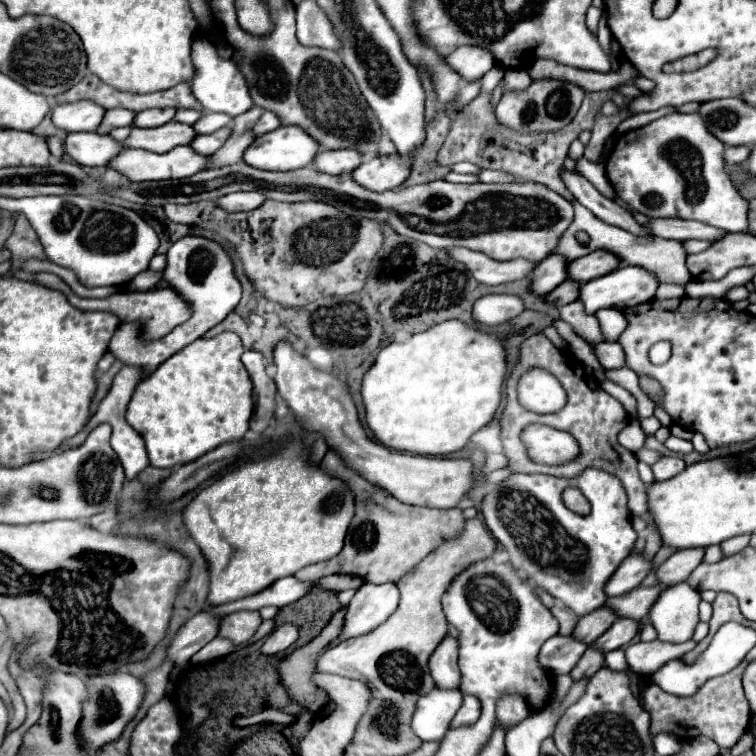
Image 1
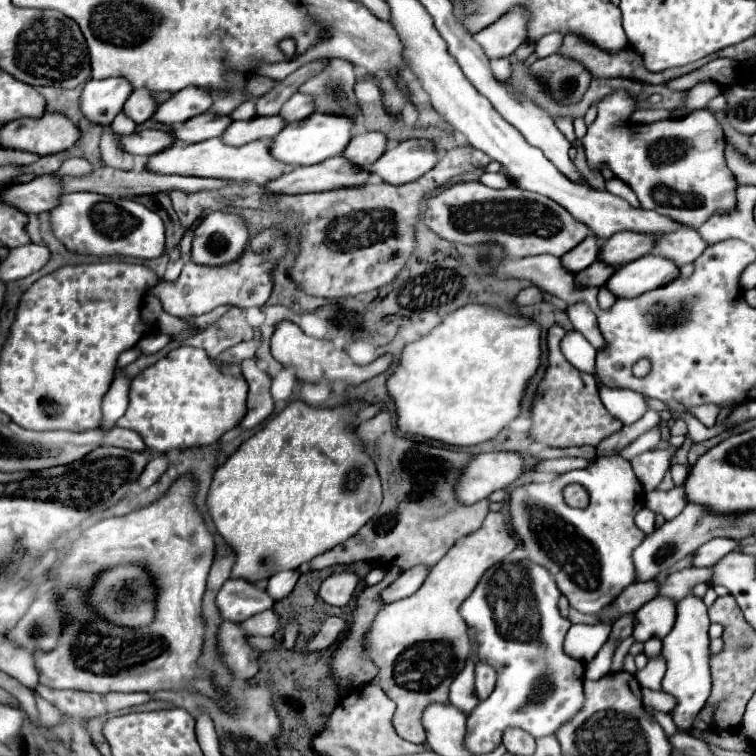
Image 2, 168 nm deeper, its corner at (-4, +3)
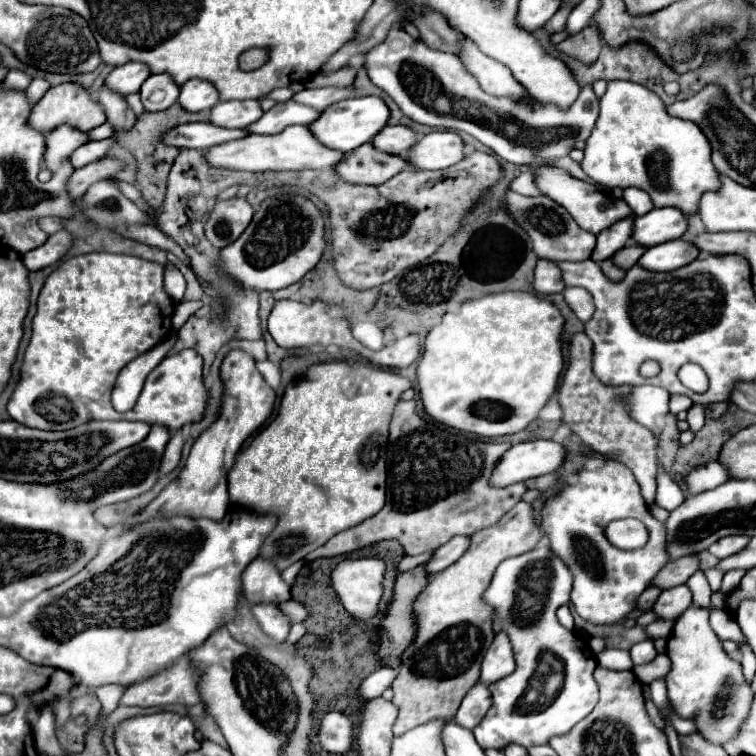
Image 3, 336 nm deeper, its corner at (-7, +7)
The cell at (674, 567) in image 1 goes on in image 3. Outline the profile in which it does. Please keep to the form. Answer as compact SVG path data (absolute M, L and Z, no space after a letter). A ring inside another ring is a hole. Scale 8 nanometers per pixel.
M735 535L735 537L723 537L719 539L715 545L711 545L711 553L719 559L725 559L725 557L731 557L739 551L745 549L745 545L749 543L749 537L743 537L743 535Z

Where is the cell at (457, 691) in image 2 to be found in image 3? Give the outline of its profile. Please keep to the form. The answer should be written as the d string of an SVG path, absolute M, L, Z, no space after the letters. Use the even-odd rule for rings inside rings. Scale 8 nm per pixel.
M477 683L463 697L461 707L459 707L459 711L457 711L453 721L457 725L465 727L465 729L473 729L473 727L477 727L483 721L483 717L487 715L489 707L491 707L491 693L489 693L489 689L483 683Z

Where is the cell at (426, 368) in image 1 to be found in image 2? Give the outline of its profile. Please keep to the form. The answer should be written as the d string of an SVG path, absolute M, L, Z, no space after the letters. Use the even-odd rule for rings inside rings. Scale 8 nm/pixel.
M466 305L450 313L442 325L422 339L408 343L394 373L386 379L386 391L396 409L396 427L402 433L422 435L446 445L470 447L496 437L520 413L520 399L528 379L540 365L540 325L506 315L482 305Z

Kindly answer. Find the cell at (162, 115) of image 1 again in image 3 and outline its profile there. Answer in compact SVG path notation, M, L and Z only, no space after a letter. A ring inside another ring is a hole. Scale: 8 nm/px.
M191 79L181 87L179 103L187 111L205 111L211 109L219 101L219 93L215 85L207 79Z

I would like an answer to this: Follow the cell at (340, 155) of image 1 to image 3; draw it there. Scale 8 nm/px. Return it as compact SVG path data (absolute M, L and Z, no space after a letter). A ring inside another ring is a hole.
M387 125L381 133L375 135L371 141L377 149L385 153L407 153L417 141L417 133L405 125Z

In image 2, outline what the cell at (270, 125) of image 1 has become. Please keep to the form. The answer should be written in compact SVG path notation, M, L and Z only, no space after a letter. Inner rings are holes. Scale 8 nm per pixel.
M294 93L280 109L280 117L284 123L292 123L292 121L298 121L306 115L312 113L312 97L304 97L302 93Z

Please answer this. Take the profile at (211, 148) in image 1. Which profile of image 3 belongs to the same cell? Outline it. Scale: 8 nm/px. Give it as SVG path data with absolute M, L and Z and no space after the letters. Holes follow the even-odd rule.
M285 101L285 103L277 103L259 121L255 121L255 125L251 125L247 129L251 129L251 133L271 135L271 133L283 131L289 125L309 125L319 115L321 115L321 111L317 111L309 105L301 105L297 101Z

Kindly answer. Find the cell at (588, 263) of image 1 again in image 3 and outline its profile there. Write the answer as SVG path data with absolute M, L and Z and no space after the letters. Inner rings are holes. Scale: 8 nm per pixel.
M675 207L651 209L635 219L633 241L643 247L653 247L669 239L679 239L687 231L687 217Z

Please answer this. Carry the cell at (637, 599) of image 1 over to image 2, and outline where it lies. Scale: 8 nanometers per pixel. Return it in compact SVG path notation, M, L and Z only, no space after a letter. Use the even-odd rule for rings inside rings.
M688 567L684 571L672 573L658 583L658 593L656 595L680 601L686 595L690 595L694 585L708 581L708 573L712 573L712 569L696 569L696 567Z

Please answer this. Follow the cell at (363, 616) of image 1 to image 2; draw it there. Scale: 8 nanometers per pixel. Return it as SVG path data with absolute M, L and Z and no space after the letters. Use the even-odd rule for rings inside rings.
M416 567L416 569L410 569L410 571L404 571L394 583L390 583L382 593L380 593L380 601L384 601L382 605L388 605L388 603L394 603L398 599L404 599L412 593L416 593L420 589L420 585L424 583L428 575L428 569L426 567Z

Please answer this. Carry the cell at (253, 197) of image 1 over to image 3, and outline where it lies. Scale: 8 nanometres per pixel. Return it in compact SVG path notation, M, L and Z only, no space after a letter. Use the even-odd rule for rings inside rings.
M367 143L351 151L351 157L347 157L343 165L337 165L333 169L349 183L379 185L389 181L397 173L405 171L407 167L409 167L409 161L405 157L383 153L375 149L371 143Z

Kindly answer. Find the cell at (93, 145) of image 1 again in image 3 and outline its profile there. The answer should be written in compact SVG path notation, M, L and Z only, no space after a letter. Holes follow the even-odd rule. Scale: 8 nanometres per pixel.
M187 123L179 125L173 133L165 135L165 141L175 147L189 147L189 149L209 149L227 141L243 139L247 137L247 129L227 129L227 127L217 127L213 123Z

